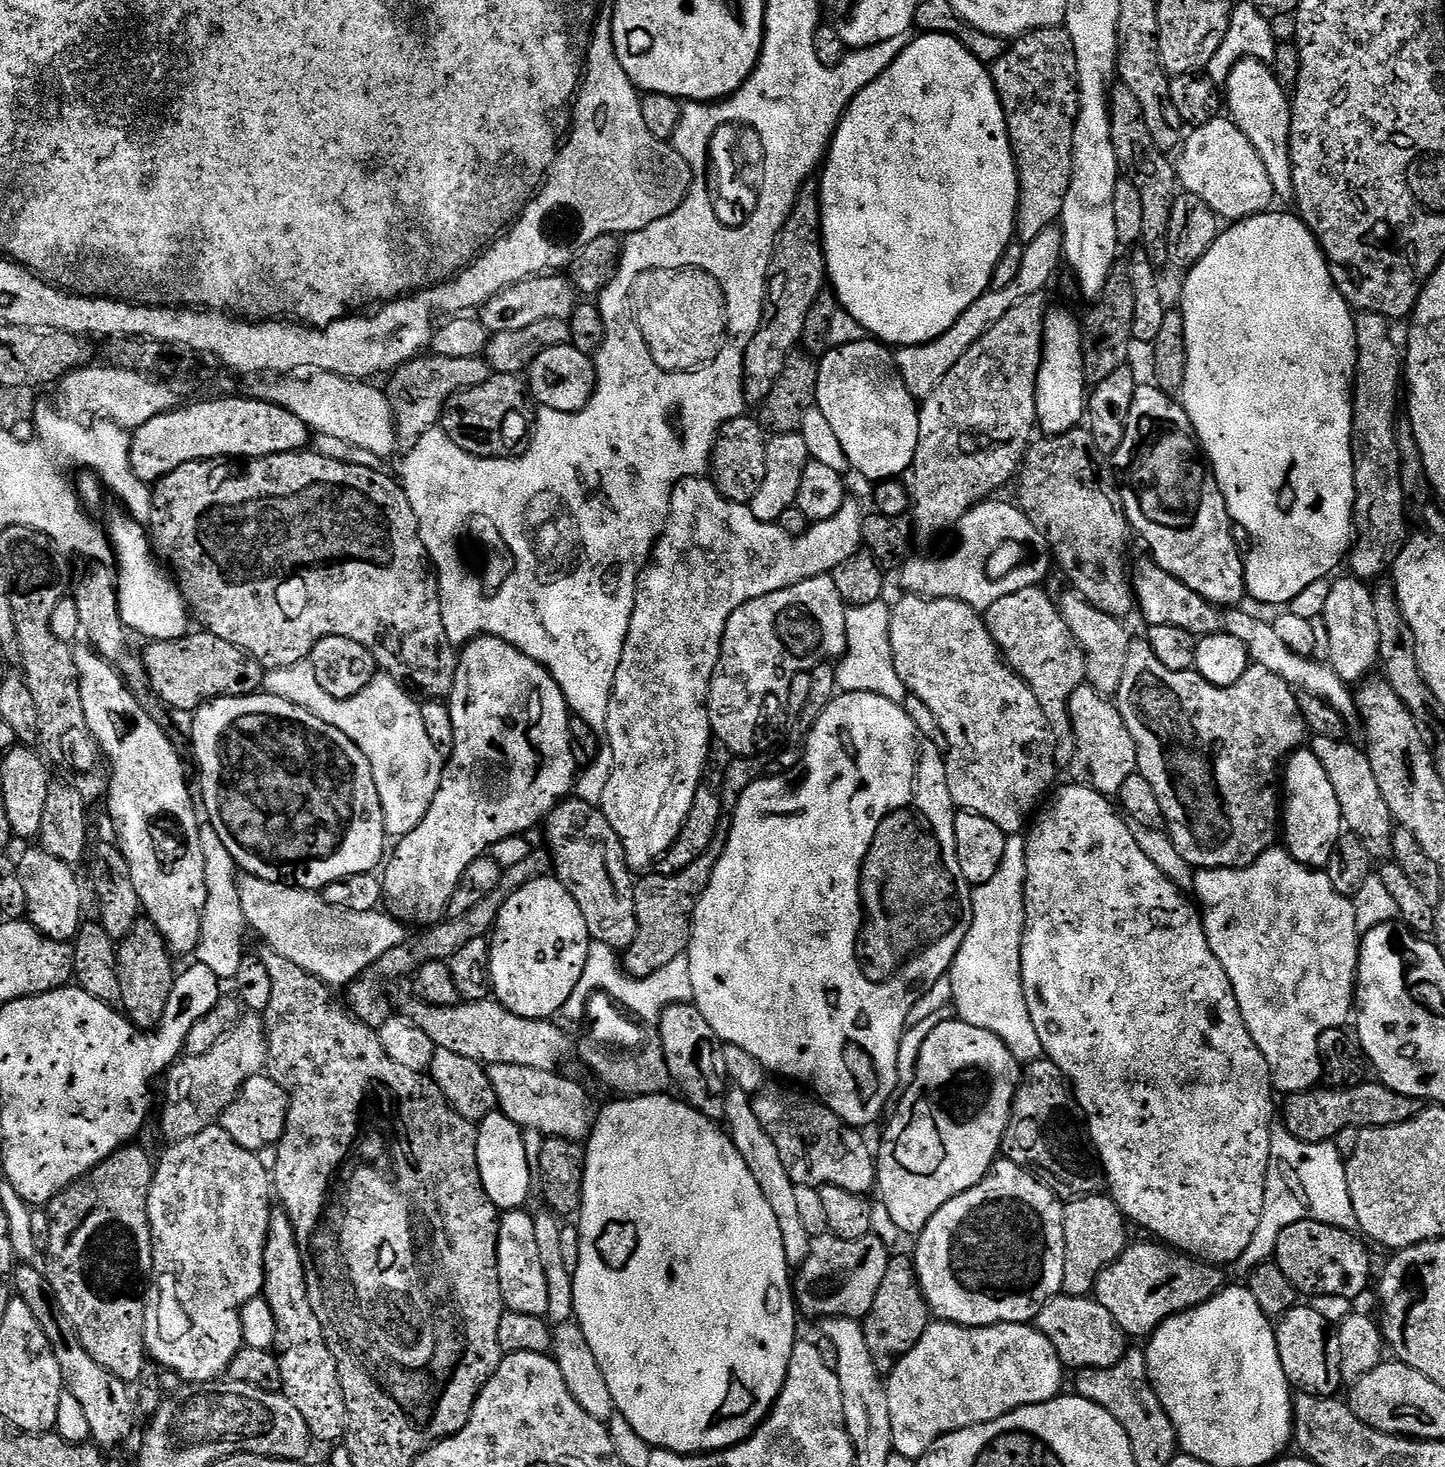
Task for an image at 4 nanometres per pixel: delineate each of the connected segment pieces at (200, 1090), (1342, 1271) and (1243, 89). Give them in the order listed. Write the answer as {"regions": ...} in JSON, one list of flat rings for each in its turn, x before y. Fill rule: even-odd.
{"regions":[[[241,1015,236,1029,214,1050,197,1056,184,1056,171,1069,172,1089,168,1101,160,1112,160,1132,168,1139,169,1145,194,1138,202,1130,213,1127,222,1113,234,1102,234,1098,250,1082,250,1078,261,1075,268,1063,268,1033,259,1015]],[[1303,1220,1282,1230,1274,1262,1282,1274,1290,1278,1297,1293,1304,1295,1305,1292,1305,1297,1341,1296,1356,1302,1372,1280,1372,1256,1367,1247,1369,1245,1356,1232,1347,1232,1338,1226,1322,1222]],[[1256,59,1238,61,1226,83,1226,112,1238,130,1250,138,1250,146,1258,150,1258,158,1262,158,1262,166,1266,166,1275,199,1291,201,1294,197,1294,174,1290,162,1292,105,1289,93,1278,83,1267,63]]]}

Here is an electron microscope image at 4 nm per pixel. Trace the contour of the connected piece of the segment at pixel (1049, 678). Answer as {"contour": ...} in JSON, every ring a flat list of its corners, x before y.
{"contour":[[1037,586,1006,594,1006,598,998,598,994,606,983,609,982,615,1004,663,1024,679,1030,690,1034,690,1034,698,1038,698,1038,706,1042,706,1042,714,1054,741,1057,765,1068,766,1072,763,1076,749,1068,703,1070,694,1074,694,1074,690,1085,683,1086,666,1082,650,1076,645,1057,603,1042,589]]}

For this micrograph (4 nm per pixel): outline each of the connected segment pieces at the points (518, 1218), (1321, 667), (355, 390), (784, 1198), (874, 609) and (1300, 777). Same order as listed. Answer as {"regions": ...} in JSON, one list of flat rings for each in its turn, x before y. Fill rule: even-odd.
{"regions":[[[508,1210,500,1217,496,1258,502,1298,509,1312,547,1317,548,1291,542,1258,538,1255,538,1241,534,1238,534,1219,526,1213,524,1210]],[[1228,610,1223,613,1222,628,1227,635,1238,638,1238,642,1245,644,1252,664,1266,666,1270,674,1278,674,1278,678,1292,685,1293,689,1310,696,1317,696,1325,704,1329,704,1342,718,1357,715,1356,702,1349,685,1345,684,1342,678,1338,678,1338,674,1331,666,1324,662,1319,664,1319,659,1316,658,1294,655,1290,650,1286,650,1278,634,1274,634,1269,621,1259,620,1258,617,1251,616,1248,612,1236,611,1240,610]],[[317,371,309,380,292,380,296,378,268,378,265,384,260,384,254,392,255,399,267,400,270,404,276,404,280,408,290,410,294,418,298,418,313,433,320,436,329,436,332,440,341,440,341,445,351,446,361,453,369,452,372,456,397,455,396,419,392,417,392,407,387,395,376,388,371,388,371,383,348,379,337,376,335,372]],[[729,1087,724,1094,723,1127,732,1140,732,1145,742,1154,742,1162,746,1162,746,1170,754,1174,754,1182,766,1194,766,1202,770,1202,770,1210,774,1210,774,1218,778,1218,778,1230,782,1230,782,1250,786,1250,786,1258,789,1265,799,1266,808,1253,809,1236,802,1227,798,1215,798,1206,794,1199,796,1185,792,1183,790,1174,786,1174,786,1166,782,1166,782,1158,778,1158,778,1150,774,1142,770,1142,770,1136,758,1122,758,1116,752,1109,752,1096,737,1088]],[[883,599,872,602,866,606,849,607,846,611,846,638,848,648,835,665,836,687,840,692,865,692,882,698,888,698,890,702,898,705,905,703,904,696,909,695,909,690,898,678,898,670,894,670,894,658,892,657,892,639,890,638,890,618,892,617,889,605]],[[1297,750,1288,757,1282,768,1282,844,1293,859,1299,864,1313,870,1327,869,1330,854,1334,854,1334,846,1345,827,1342,810,1338,806,1338,794,1334,794,1334,782,1330,782,1330,774,1322,770,1322,762,1311,750]]]}

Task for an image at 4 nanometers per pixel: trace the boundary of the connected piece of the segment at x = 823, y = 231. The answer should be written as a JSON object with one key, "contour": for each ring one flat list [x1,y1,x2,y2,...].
{"contour":[[926,32,915,37,898,54,898,58,874,82,859,92,850,102,840,119,840,125,832,135,832,143,828,146,826,159,819,173,818,191,820,194,820,241,824,247,824,261,828,267,827,283,836,293,839,307,849,312,858,322,862,322,865,333,885,346,901,348,917,348,920,344,928,344,936,340,950,326,978,302,978,298,992,287,994,266,998,266,998,258,1013,243,1016,236,1016,211,1020,205,1020,183,1016,159,1012,153,1012,143,1008,137,1008,127,1004,117,1004,107,996,93,991,71,966,46,962,46,953,36,943,36]]}

